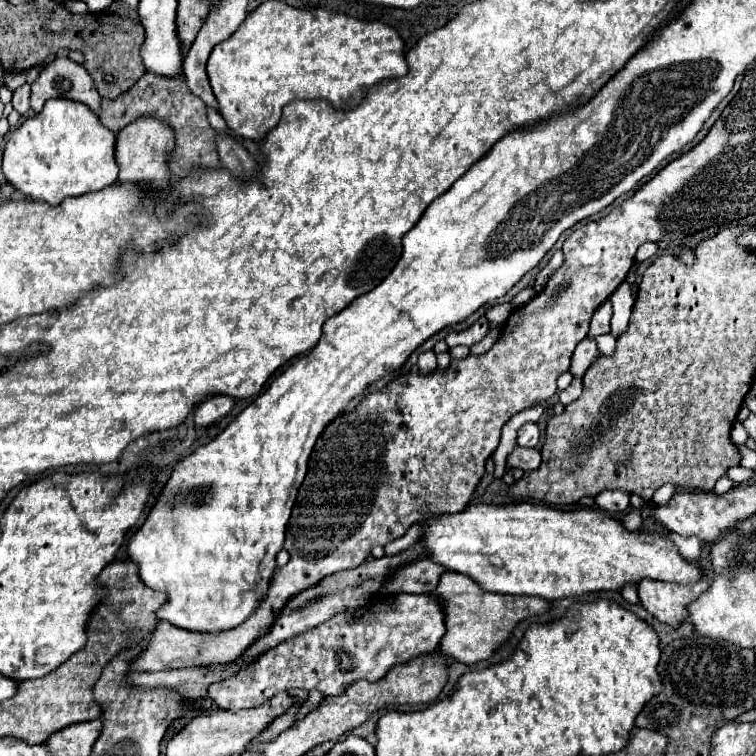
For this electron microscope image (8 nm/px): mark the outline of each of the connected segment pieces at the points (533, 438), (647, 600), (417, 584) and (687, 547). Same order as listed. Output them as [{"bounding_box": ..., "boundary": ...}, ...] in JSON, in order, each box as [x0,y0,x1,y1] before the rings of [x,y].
[{"bounding_box":[516,423,540,447],"boundary":[[[526,423],[520,427],[518,431],[518,439],[516,439],[516,447],[536,447],[540,439],[540,429],[536,423]]]},{"bounding_box":[638,577,710,629],"boundary":[[[702,577],[700,581],[688,585],[670,585],[644,579],[638,585],[638,595],[648,613],[652,613],[658,621],[670,625],[672,629],[678,629],[688,619],[686,605],[696,601],[698,595],[704,593],[708,587],[710,577]]]},{"bounding_box":[382,559,446,593],"boundary":[[[420,559],[398,569],[394,577],[382,585],[382,589],[390,593],[432,593],[444,571],[446,569],[442,569],[442,565]]]},{"bounding_box":[666,533,702,563],"boundary":[[[666,533],[666,535],[674,541],[674,545],[680,549],[680,553],[688,561],[692,561],[692,563],[700,561],[700,549],[702,549],[702,545],[700,545],[698,539],[694,539],[694,537],[680,537],[680,535],[672,535],[672,533]]]}]

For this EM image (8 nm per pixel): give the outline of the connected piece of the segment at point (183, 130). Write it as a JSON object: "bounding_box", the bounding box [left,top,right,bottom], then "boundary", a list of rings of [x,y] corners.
{"bounding_box":[98,71,222,177],"boundary":[[[146,71],[134,87],[122,93],[122,97],[102,99],[100,113],[98,113],[100,121],[116,133],[142,115],[158,117],[174,129],[176,149],[172,151],[172,157],[170,157],[170,171],[174,177],[188,177],[188,171],[194,167],[200,167],[200,169],[220,169],[222,167],[218,151],[216,151],[216,131],[208,123],[206,105],[202,99],[190,93],[184,75],[158,77],[156,73]]]}

